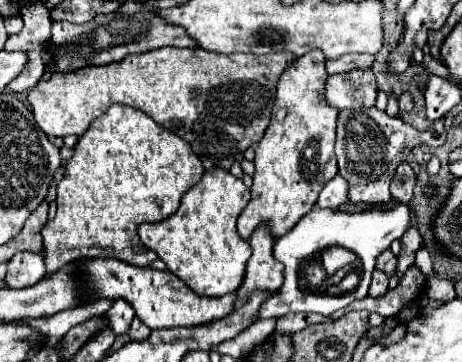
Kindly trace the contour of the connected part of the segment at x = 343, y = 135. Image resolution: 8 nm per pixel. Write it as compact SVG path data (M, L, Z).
M373 108L367 110L343 110L337 122L337 164L339 174L349 182L349 202L359 204L377 204L391 200L389 184L395 176L395 170L401 162L407 160L413 146L429 144L443 146L445 144L445 128L443 122L437 120L427 132L419 132L401 118L389 118L385 112Z

